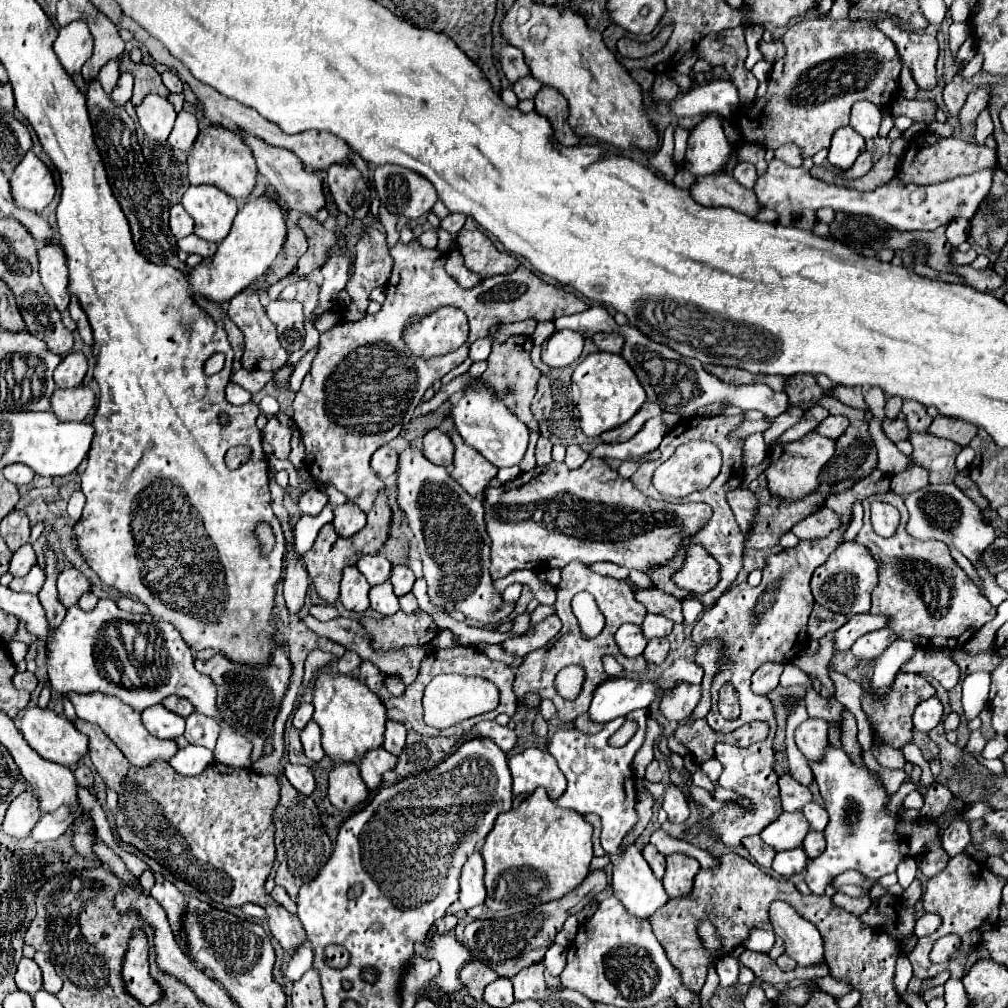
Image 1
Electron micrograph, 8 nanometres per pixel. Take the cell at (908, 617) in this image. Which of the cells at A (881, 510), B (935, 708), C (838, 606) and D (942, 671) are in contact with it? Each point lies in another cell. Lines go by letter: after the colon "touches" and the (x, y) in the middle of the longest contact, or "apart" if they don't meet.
A: touches (870, 517)
B: apart
C: touches (877, 569)
D: touches (927, 646)

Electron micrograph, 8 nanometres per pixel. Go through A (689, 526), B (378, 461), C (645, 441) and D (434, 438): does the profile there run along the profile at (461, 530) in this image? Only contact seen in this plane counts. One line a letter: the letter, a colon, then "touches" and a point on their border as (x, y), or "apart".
A: touches (488, 538)
B: touches (397, 463)
C: apart
D: touches (430, 460)

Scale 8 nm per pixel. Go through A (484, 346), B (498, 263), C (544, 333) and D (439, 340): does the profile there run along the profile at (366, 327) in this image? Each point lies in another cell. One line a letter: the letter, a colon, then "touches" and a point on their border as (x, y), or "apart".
A: touches (473, 342)
B: touches (501, 274)
C: touches (545, 320)
D: touches (429, 313)

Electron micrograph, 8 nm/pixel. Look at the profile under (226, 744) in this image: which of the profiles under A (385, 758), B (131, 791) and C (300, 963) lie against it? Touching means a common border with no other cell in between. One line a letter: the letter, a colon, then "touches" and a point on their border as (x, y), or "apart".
A: apart
B: touches (232, 766)
C: apart

